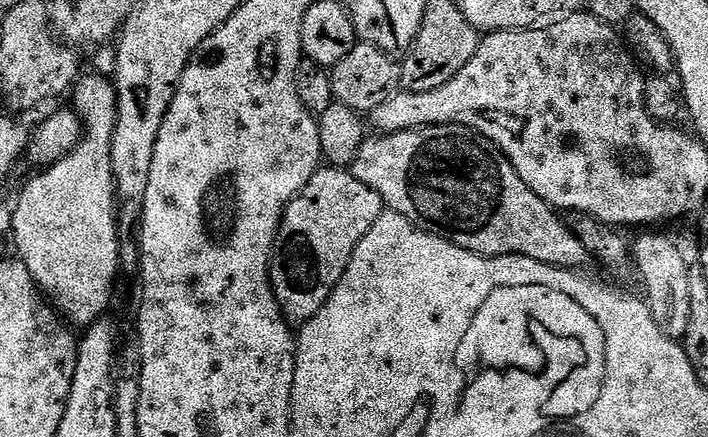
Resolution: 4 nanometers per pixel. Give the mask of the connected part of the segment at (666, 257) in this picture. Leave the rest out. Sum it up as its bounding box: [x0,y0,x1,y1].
[634,236,690,341]

